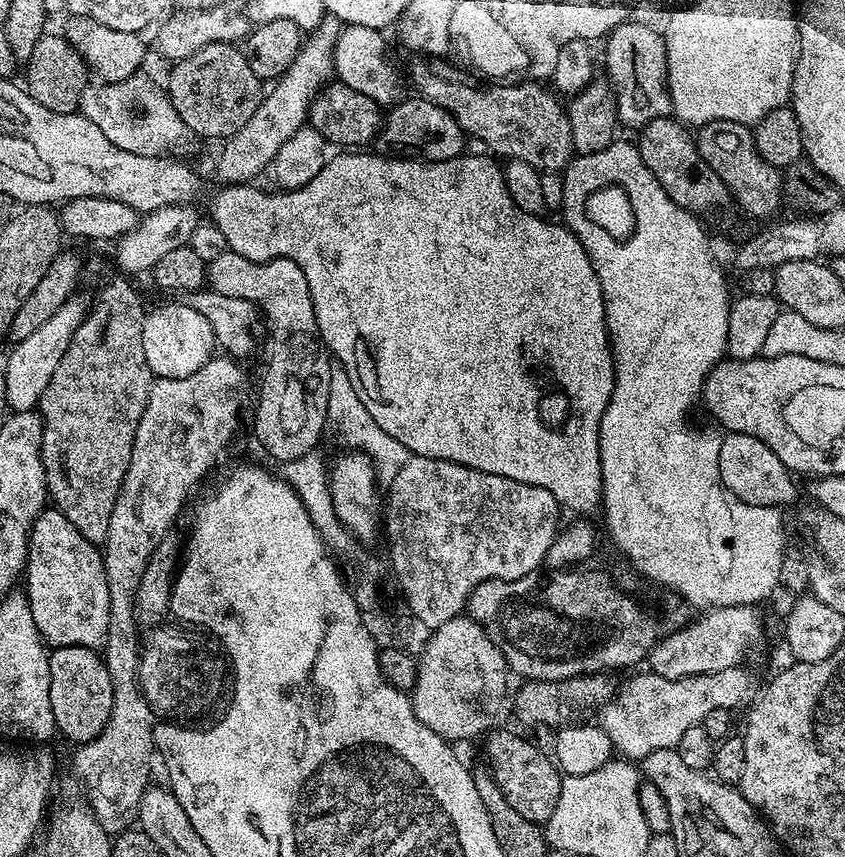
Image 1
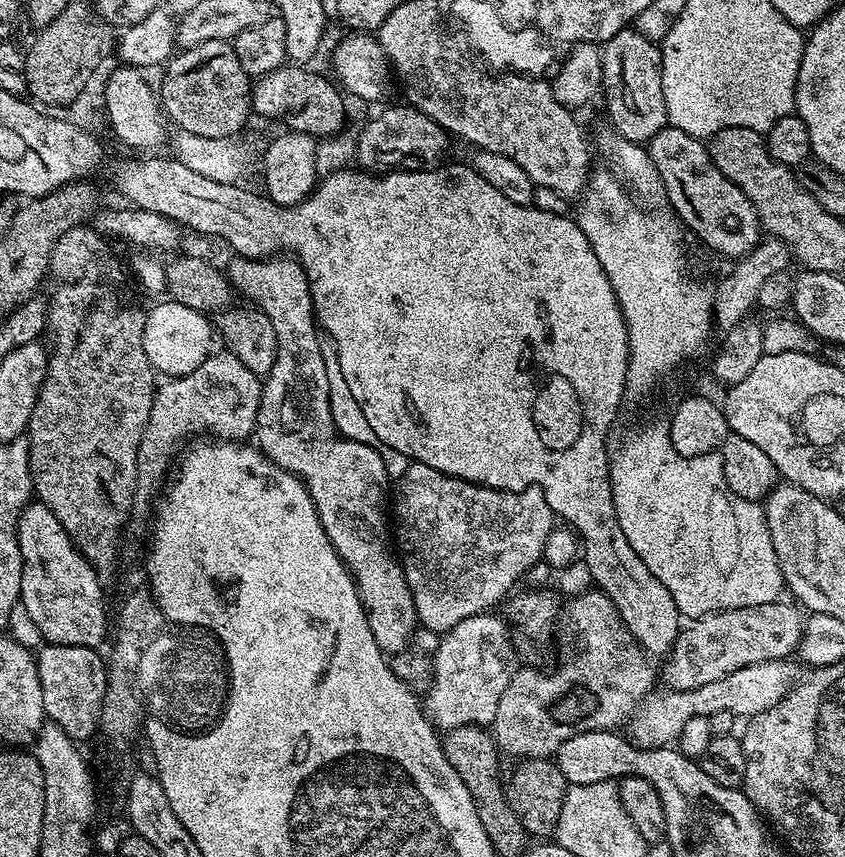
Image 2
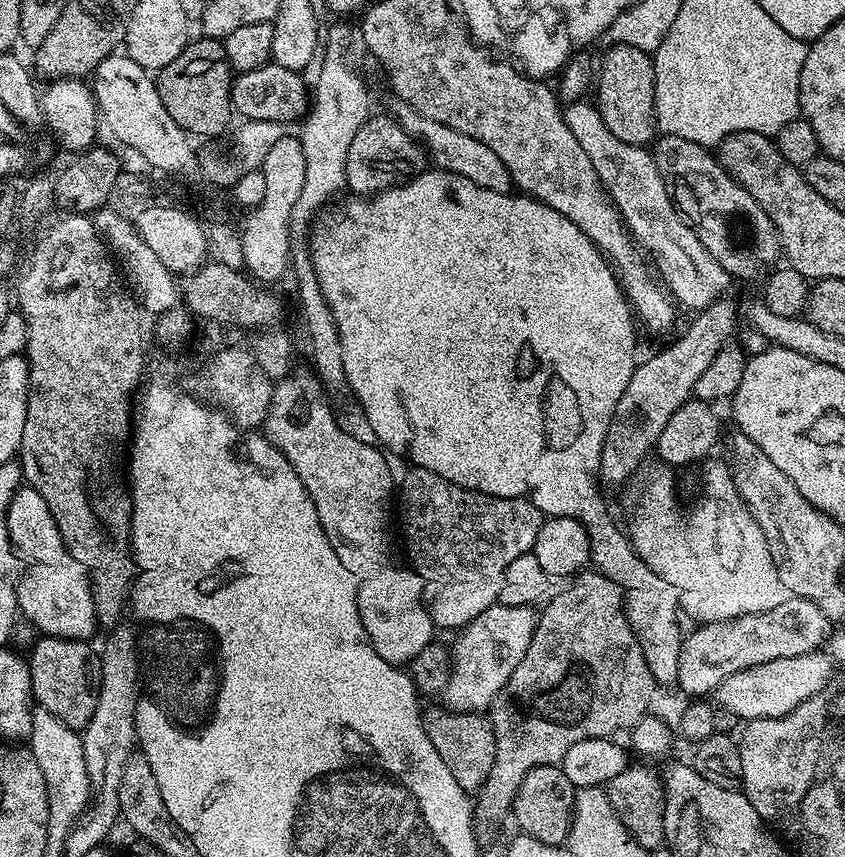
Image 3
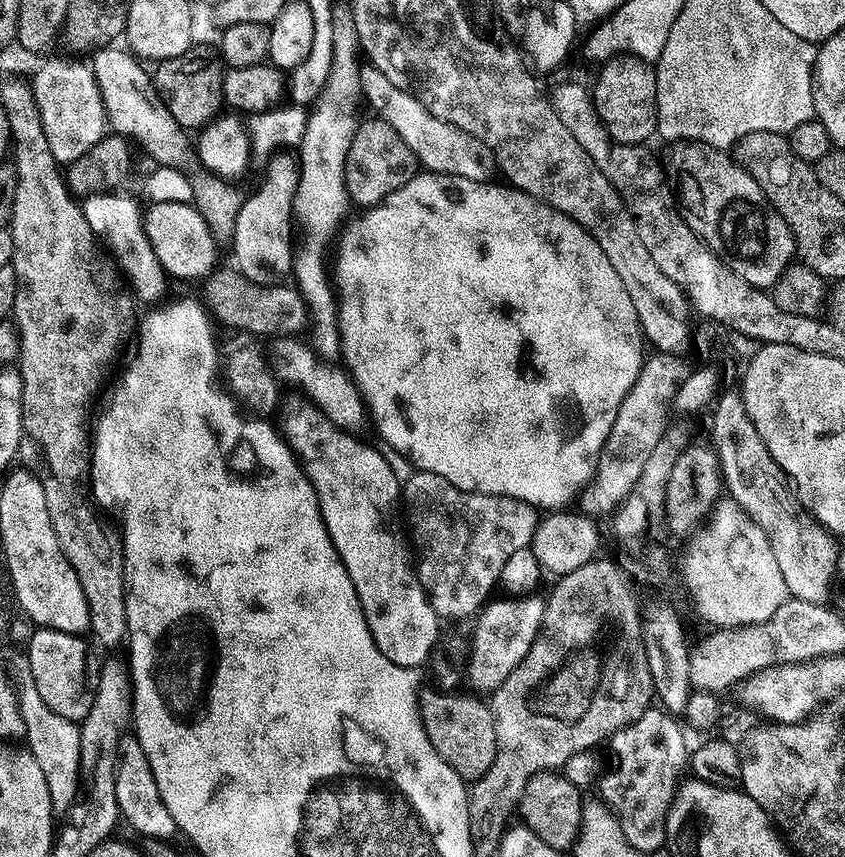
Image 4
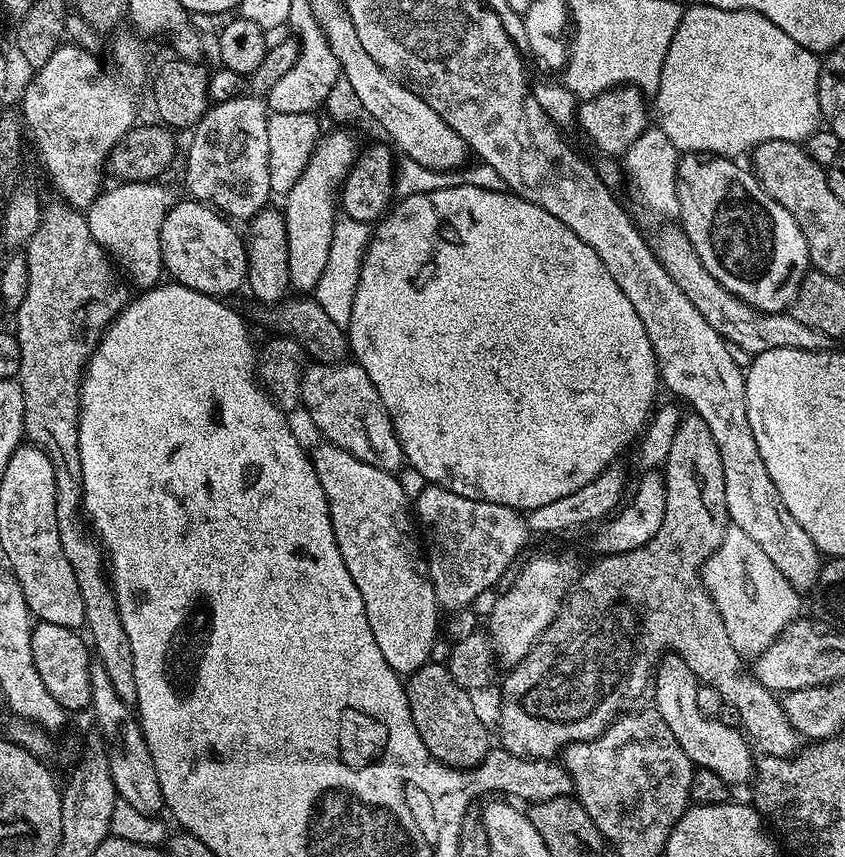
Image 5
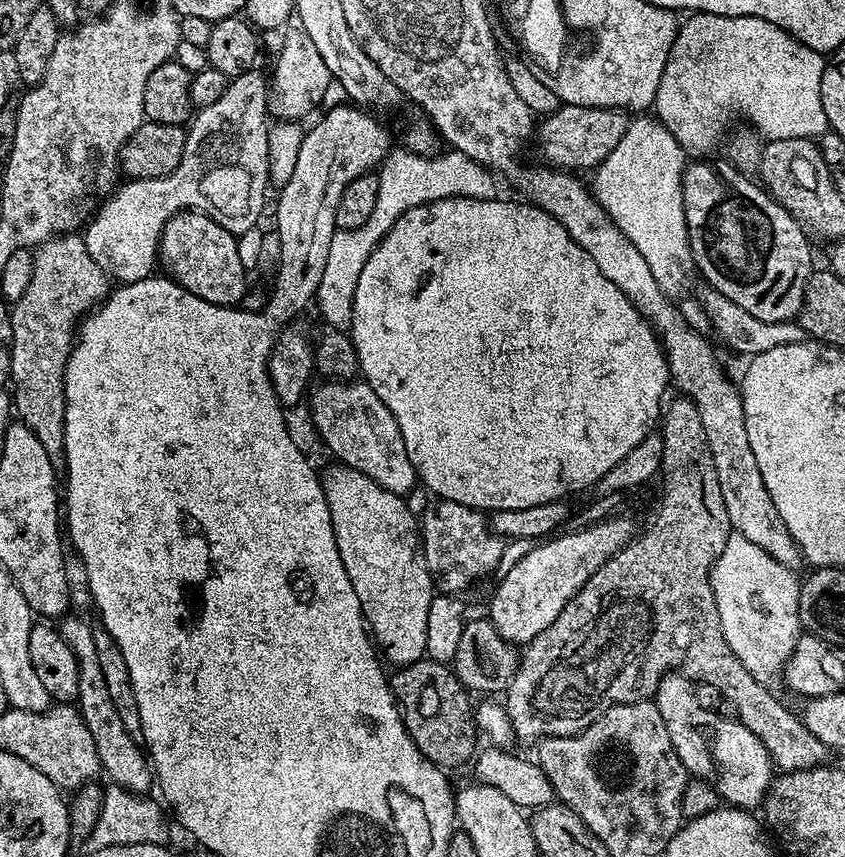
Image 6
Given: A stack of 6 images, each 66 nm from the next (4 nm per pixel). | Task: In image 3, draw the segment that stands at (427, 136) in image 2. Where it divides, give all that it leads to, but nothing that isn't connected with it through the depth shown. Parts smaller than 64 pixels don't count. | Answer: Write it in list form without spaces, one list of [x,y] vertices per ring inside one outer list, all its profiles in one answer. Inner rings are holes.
[[[372,114],[354,135],[354,142],[347,151],[345,185],[349,193],[367,198],[381,191],[380,172],[384,176],[411,178],[420,175],[429,164],[426,148],[415,135],[412,137],[398,121],[388,116]]]

